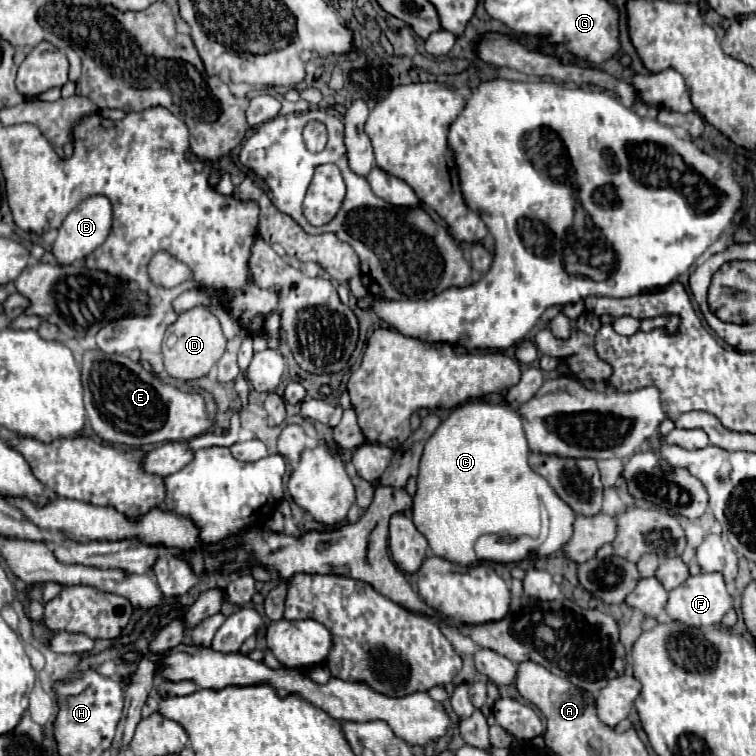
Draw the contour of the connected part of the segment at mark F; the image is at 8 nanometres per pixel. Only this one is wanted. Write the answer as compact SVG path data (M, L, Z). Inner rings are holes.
M702 572L698 576L690 576L684 584L680 584L678 588L674 588L670 592L668 604L666 604L666 614L676 620L682 622L686 626L696 626L696 628L708 628L714 624L720 624L720 620L724 618L724 614L732 608L734 598L730 596L724 576L722 574L708 574Z

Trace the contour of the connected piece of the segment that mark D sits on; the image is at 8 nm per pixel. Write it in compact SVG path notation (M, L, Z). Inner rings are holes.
M194 306L178 314L176 322L168 326L162 342L166 372L172 378L180 378L180 380L194 380L194 378L206 376L210 368L220 360L224 350L226 350L226 338L222 334L220 322L206 306Z

